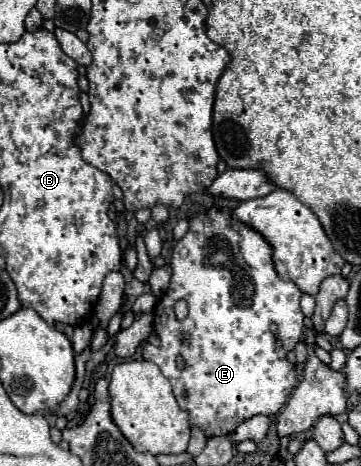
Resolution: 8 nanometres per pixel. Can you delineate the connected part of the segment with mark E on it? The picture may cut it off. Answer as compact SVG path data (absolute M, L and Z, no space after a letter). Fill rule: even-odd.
M217 207L193 217L187 235L177 241L173 249L173 275L169 289L153 311L155 333L167 359L155 363L171 381L179 407L189 413L189 427L201 429L207 439L229 435L237 425L259 413L269 417L277 415L297 385L297 367L287 359L287 351L291 351L303 335L303 313L299 309L301 289L297 289L293 281L283 281L275 273L271 245L259 233L253 237L253 247L241 245L241 237L243 235L237 231L233 217ZM177 299L185 299L189 305L189 315L183 321L177 321L173 313L173 303ZM271 327L277 327L277 337L283 347L275 343ZM179 357L183 359L183 367L177 365Z

